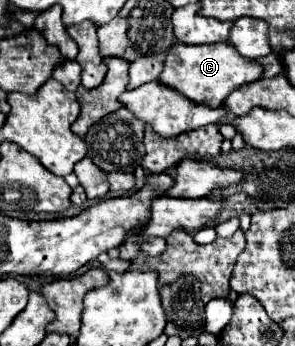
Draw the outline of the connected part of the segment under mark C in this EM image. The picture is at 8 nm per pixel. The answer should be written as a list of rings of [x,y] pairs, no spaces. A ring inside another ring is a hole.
[[[223,41],[215,45],[173,45],[165,59],[165,69],[159,81],[169,85],[171,89],[177,89],[179,93],[187,95],[197,103],[219,107],[223,105],[225,97],[231,91],[261,77],[263,77],[263,65],[259,65],[255,59],[241,57],[229,41]]]

